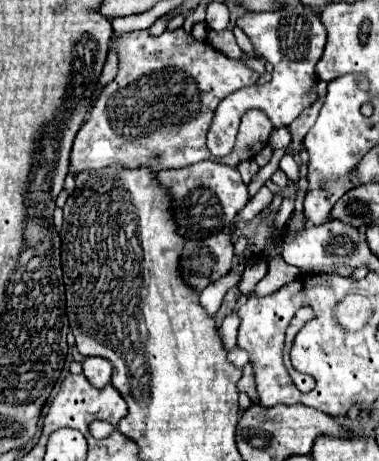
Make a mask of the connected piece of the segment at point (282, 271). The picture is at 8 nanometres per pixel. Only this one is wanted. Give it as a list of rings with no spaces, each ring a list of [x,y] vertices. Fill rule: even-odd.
[[[274,257],[268,261],[268,273],[266,277],[256,285],[254,295],[268,295],[274,293],[274,289],[280,289],[280,285],[286,285],[288,281],[294,281],[300,275],[300,271],[292,265],[288,265],[282,257]]]

